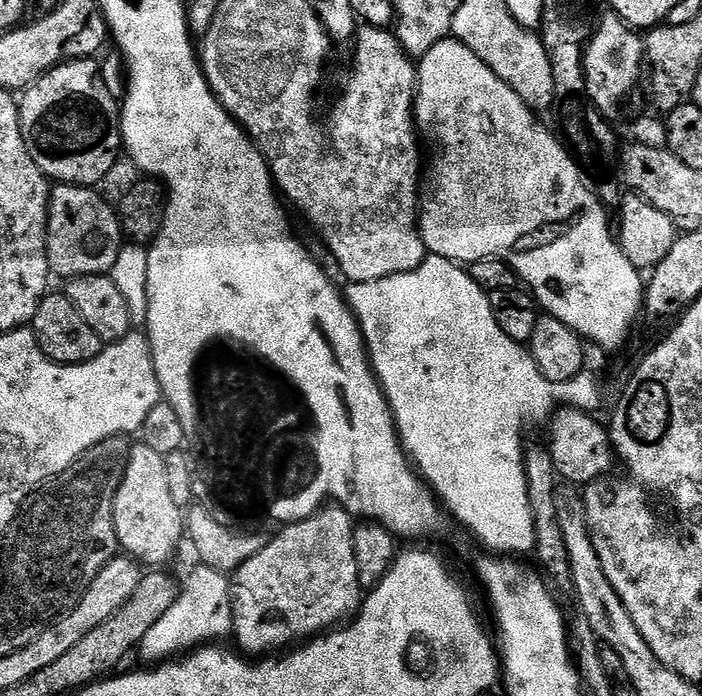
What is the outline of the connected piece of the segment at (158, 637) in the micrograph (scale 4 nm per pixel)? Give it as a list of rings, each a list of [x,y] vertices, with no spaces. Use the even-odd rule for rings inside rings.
[[[196,566],[196,569],[185,578],[179,589],[174,606],[154,622],[154,626],[142,638],[138,645],[148,662],[168,662],[189,650],[201,646],[220,642],[223,636],[231,637],[232,631],[232,589],[230,580],[220,568],[205,568]]]

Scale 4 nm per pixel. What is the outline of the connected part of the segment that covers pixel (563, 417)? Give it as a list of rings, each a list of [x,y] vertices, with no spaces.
[[[561,406],[552,413],[550,427],[547,429],[548,453],[552,456],[557,477],[561,481],[568,480],[564,482],[572,486],[581,486],[580,484],[591,486],[603,481],[605,479],[603,476],[618,464],[609,429],[605,425],[603,428],[590,413],[591,411],[582,408]]]

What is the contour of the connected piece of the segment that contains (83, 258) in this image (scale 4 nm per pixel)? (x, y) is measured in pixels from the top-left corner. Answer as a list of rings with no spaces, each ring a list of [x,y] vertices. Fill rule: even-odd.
[[[56,184],[48,197],[48,266],[53,277],[61,276],[64,282],[79,276],[102,276],[111,273],[122,247],[120,218],[102,197],[88,186]]]

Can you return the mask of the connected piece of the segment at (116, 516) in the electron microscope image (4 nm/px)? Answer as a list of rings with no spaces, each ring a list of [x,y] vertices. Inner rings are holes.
[[[142,442],[131,445],[128,462],[124,465],[124,477],[118,486],[116,496],[112,497],[112,518],[116,531],[116,543],[131,559],[147,566],[164,566],[186,536],[186,516],[181,508],[174,506],[174,497],[170,495],[170,486],[166,483],[166,466],[164,457],[155,450],[150,450]]]

